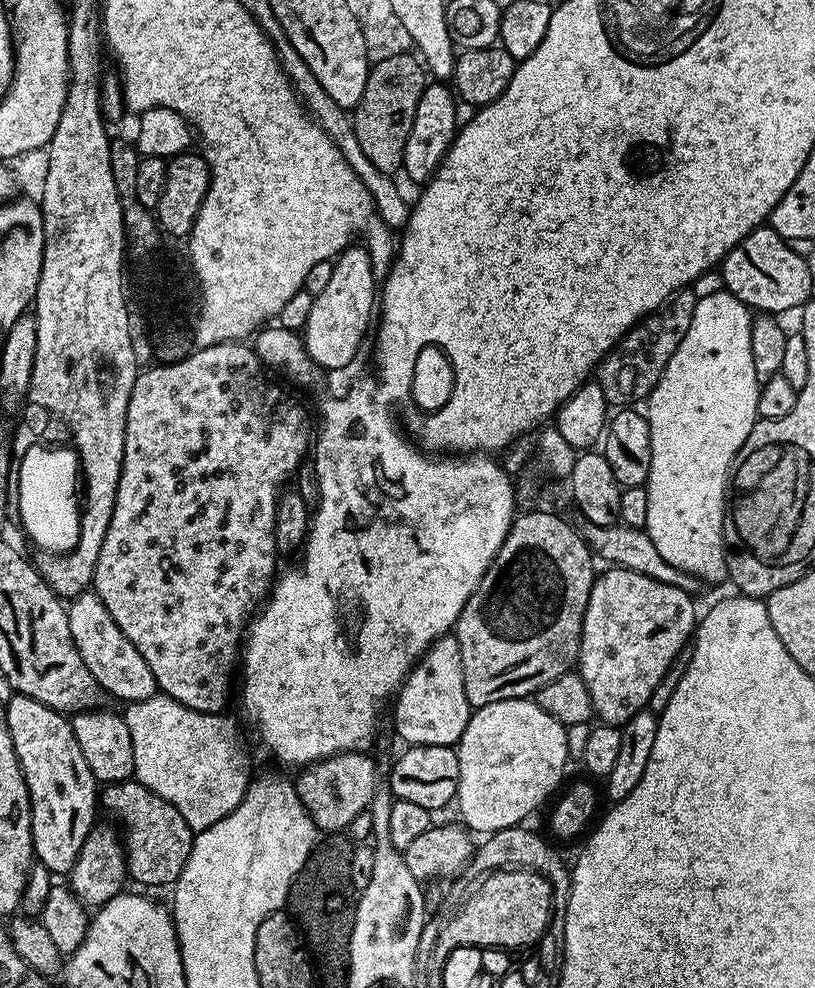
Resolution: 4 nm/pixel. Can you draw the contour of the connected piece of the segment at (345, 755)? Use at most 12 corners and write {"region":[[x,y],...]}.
{"region":[[367,751],[307,765],[294,787],[317,829],[340,834],[378,787]]}

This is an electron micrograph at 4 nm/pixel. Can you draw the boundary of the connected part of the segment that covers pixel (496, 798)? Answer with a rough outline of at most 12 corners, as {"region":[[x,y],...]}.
{"region":[[535,699],[473,711],[455,803],[474,831],[517,827],[570,763]]}

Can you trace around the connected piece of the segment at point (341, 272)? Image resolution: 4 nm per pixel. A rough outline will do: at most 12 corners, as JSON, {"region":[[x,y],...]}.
{"region":[[349,246],[302,330],[322,370],[356,360],[374,324],[371,251]]}

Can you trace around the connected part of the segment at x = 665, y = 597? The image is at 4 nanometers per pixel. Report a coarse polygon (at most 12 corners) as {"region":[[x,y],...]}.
{"region":[[597,575],[578,671],[595,719],[645,711],[698,623],[693,597]]}

